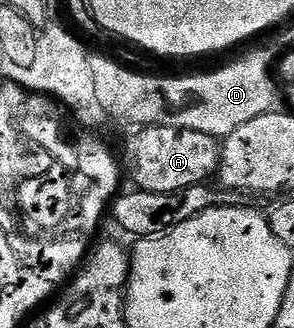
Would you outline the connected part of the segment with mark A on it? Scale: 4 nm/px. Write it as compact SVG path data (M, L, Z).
M142 126L126 140L120 152L120 164L134 179L133 187L143 192L172 194L188 186L205 184L218 171L222 157L219 141L197 130L184 130L172 126Z

